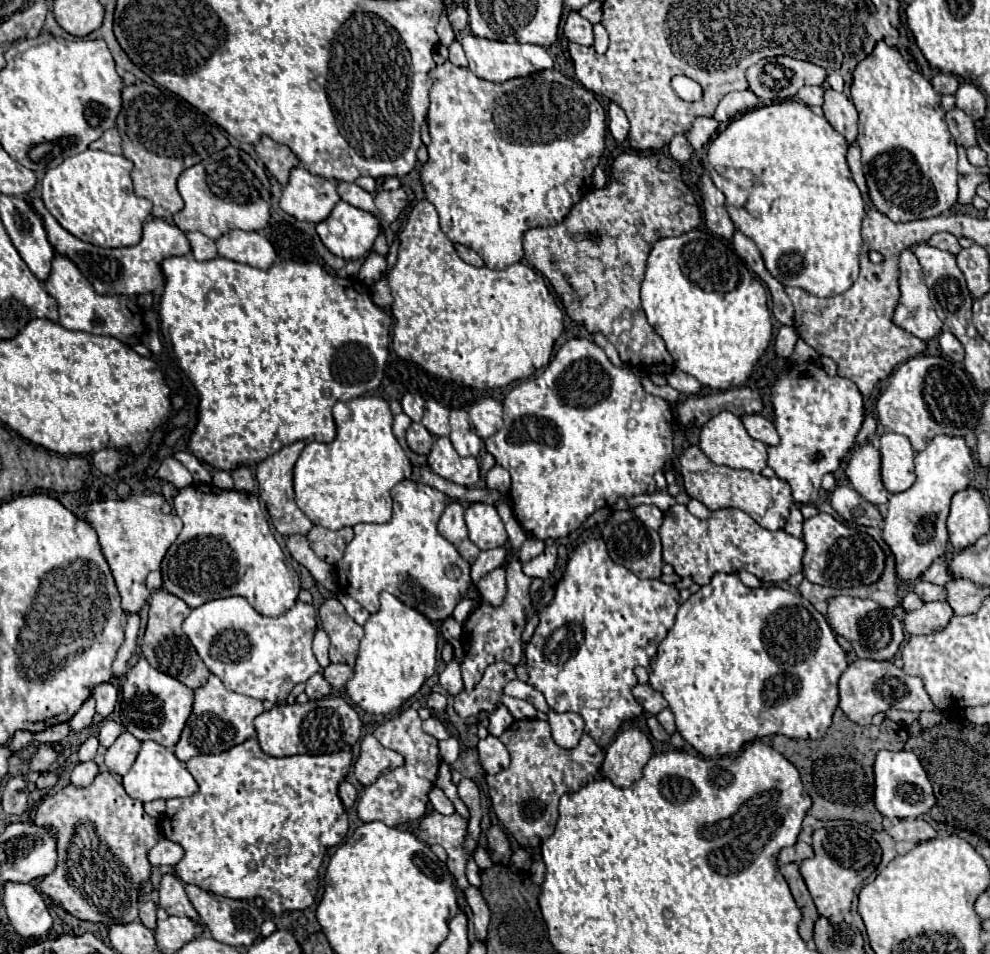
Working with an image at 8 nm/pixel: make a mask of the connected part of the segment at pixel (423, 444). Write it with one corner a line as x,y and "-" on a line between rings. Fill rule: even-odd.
413,423
407,431
407,445
411,451
419,455
429,455
433,445
433,435
421,423

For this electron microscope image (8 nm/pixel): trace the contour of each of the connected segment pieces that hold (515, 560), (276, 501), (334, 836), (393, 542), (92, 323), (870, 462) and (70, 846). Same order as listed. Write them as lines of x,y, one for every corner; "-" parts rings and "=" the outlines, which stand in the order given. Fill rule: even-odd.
527,539
523,543
523,547
519,549
517,555
511,557
509,561
509,571
507,571
507,595
501,607
489,607
487,603
479,603
479,607
467,617
467,621
463,623
463,633
461,633
461,645
465,651
465,657
461,661
461,675
463,675
463,685
467,691
471,691
483,677
487,665
495,663
495,661
505,661
509,665
519,665
523,661
523,641
521,641
521,633
525,629
527,617
533,613
533,605
531,605
531,597
529,597
529,585
531,585
531,577
527,577
521,571
521,563
529,561
533,557
537,557
539,553
543,553
545,543
537,541
537,539
=
297,441
297,443
291,443
287,447
283,447
281,451
277,451
275,455
267,457
265,461
261,461
257,465
257,481
259,481
259,497
261,501
267,505
267,511
269,511
269,517
271,517
271,523
273,527
277,529
277,533
281,533
283,537
289,537
289,535
307,535
313,527
313,523
305,517
305,513
295,505
295,495
293,495
293,467
295,467
295,461
299,459
301,451
303,451
305,443
303,441
=
247,739
219,755
197,755
187,761
187,771
199,783
199,791
185,799
169,799
163,819
163,835
185,849
185,857
175,867
179,879
229,899
263,897
273,913
303,911
313,905
323,857
327,849
337,847
345,839
349,829
337,789
345,781
351,761
351,745
325,755
271,757
261,751
257,739
-
281,839
287,841
283,851
=
401,481
393,487
391,497
393,517
389,523
359,523
353,527
355,537
347,545
343,557
335,563
339,587
369,613
379,611
379,593
389,591
433,623
445,621
451,617
459,599
475,595
469,577
471,565
465,563
457,549
437,531
437,521
445,511
447,495
423,483
=
55,255
51,275
45,281
45,289
59,305
59,323
65,329
85,331
85,333
95,333
95,335
109,335
129,347
137,345
145,333
143,315
129,297
97,295
93,291
91,283
81,275
81,271
77,271
77,267
73,263
69,263
69,259
65,259
63,255
=
865,443
853,451
847,465
847,477
855,491
869,503
887,503
887,489
881,481
881,457
875,445
=
103,771
97,773
95,781
85,789
67,785
51,795
45,795
35,811
33,823
45,829
53,829
57,843
57,867
49,875
41,877
39,893
51,897
67,913
81,921
105,925
125,925
137,921
139,895
151,877
151,863
147,855
163,835
159,829
159,821
145,813
141,801
131,799
125,793
121,781
117,781
109,771

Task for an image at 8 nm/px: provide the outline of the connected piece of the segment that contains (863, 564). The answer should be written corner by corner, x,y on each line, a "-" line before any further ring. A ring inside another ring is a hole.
817,513
803,523
803,541
807,545
803,557
803,573
811,583
827,587
857,587
873,585
881,579
885,569
885,553
871,535
863,535
827,513

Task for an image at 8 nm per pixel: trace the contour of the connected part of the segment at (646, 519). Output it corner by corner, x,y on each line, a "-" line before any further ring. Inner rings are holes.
639,505
633,509
633,513
643,521
643,525
651,527
651,529
659,529
661,521
663,521
663,513
655,507
655,505

